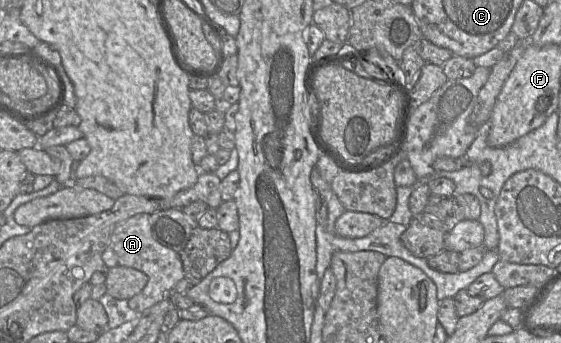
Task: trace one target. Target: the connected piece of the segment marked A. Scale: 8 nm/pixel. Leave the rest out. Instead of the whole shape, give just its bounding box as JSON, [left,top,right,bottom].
[102,213,184,314]

